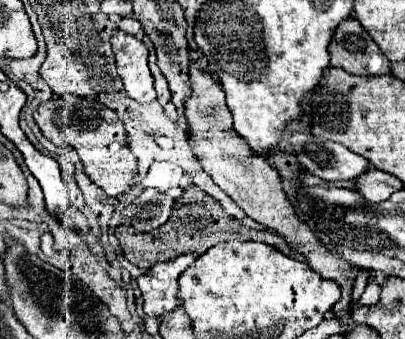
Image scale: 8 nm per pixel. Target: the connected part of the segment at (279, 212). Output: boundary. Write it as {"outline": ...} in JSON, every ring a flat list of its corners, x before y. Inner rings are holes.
{"outline":[[191,60,189,64,189,78,191,78,191,96,185,100,185,118,189,126,189,144,193,148,195,158,201,162,203,170,213,178,213,182,221,186,249,218,257,220,259,224,283,236,289,242,289,246,295,252,303,254,307,264,315,268,315,272,319,272,323,278,333,278,339,282,343,292,341,300,333,306,333,312,337,314,337,320,347,320,351,312,349,300,353,288,353,278,349,276,347,268,351,266,337,252,329,252,311,232,311,228,297,218,293,206,285,198,277,170,261,154,255,154,255,150,251,150,247,142,239,138,239,134,235,134,231,110,227,110,221,82,215,80,207,70,197,68,195,60]]}

